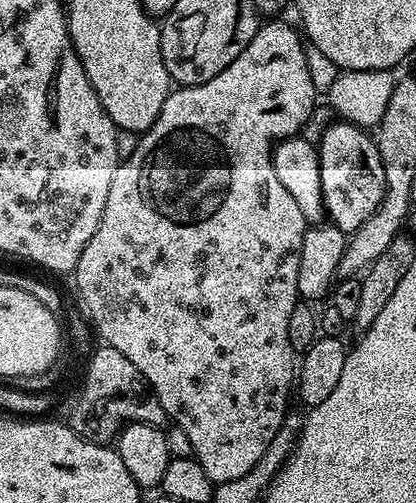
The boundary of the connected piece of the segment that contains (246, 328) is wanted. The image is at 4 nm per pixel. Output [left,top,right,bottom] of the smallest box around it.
[74,20,318,484]

